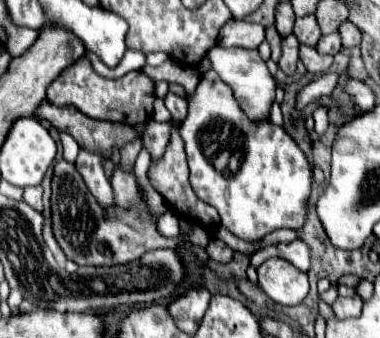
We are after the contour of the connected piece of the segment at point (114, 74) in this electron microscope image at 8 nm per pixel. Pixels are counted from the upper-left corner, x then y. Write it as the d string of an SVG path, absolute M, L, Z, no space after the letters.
M128 49L115 68L109 68L94 53L86 51L86 56L90 60L94 70L101 76L107 78L120 78L133 70L141 70L146 65L145 54L143 52Z

